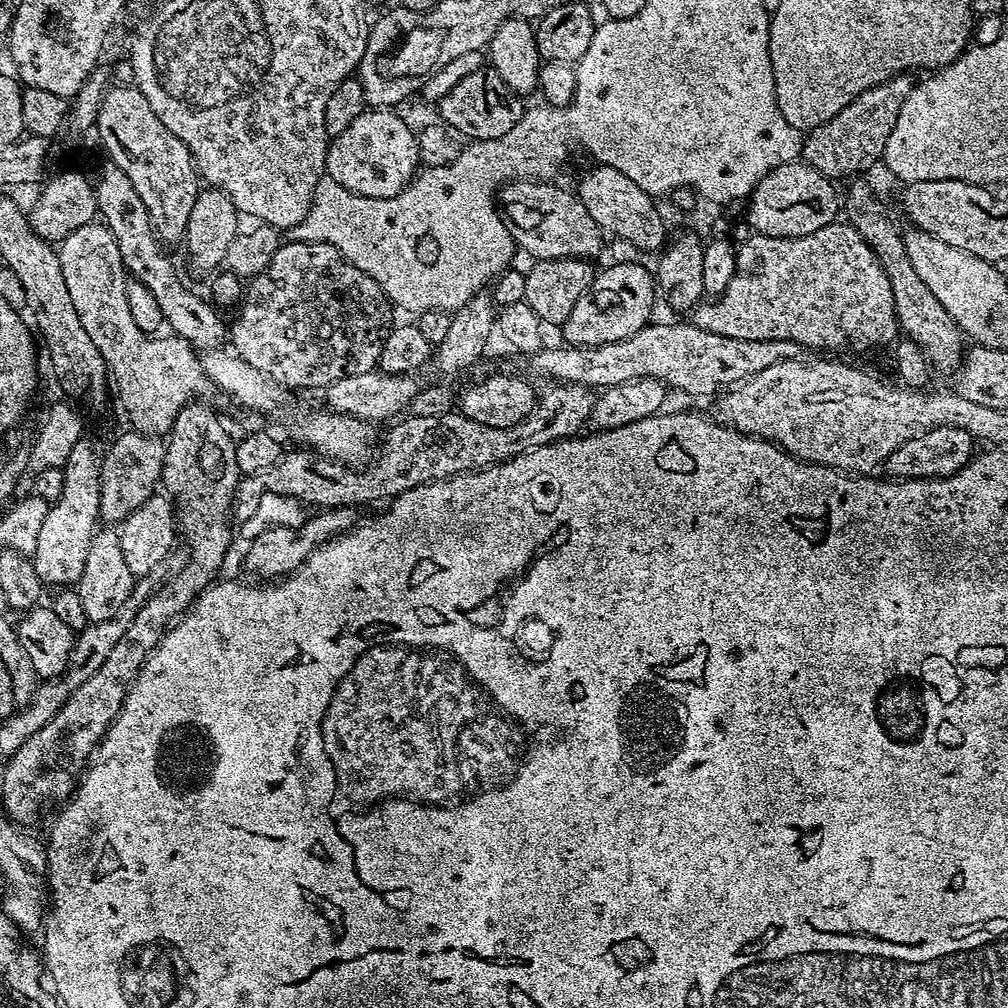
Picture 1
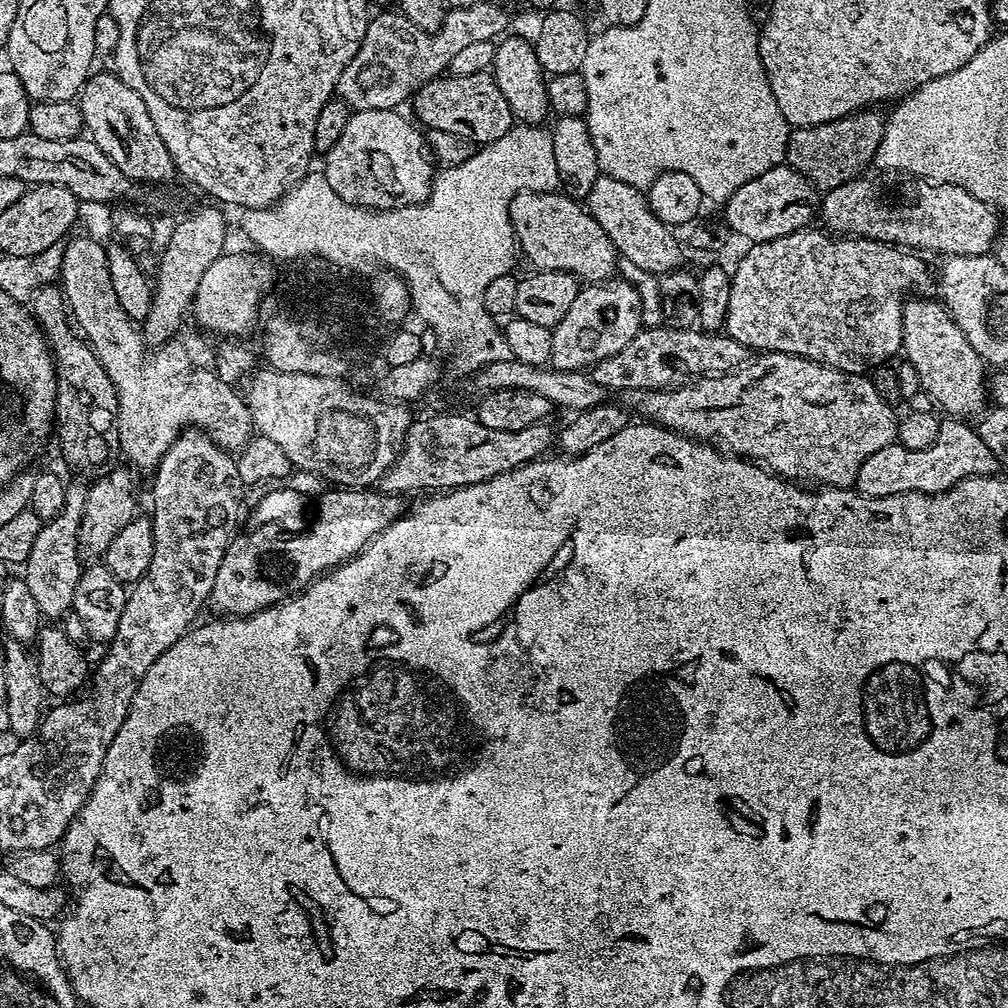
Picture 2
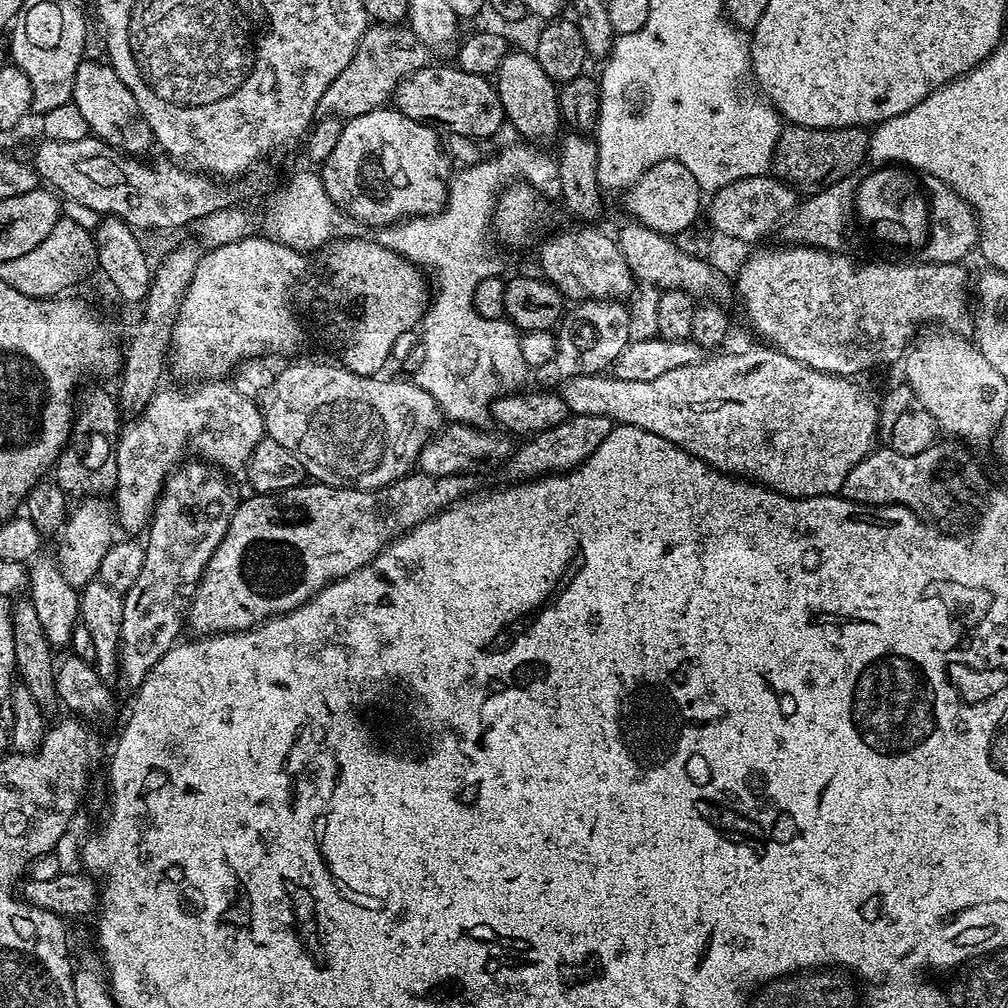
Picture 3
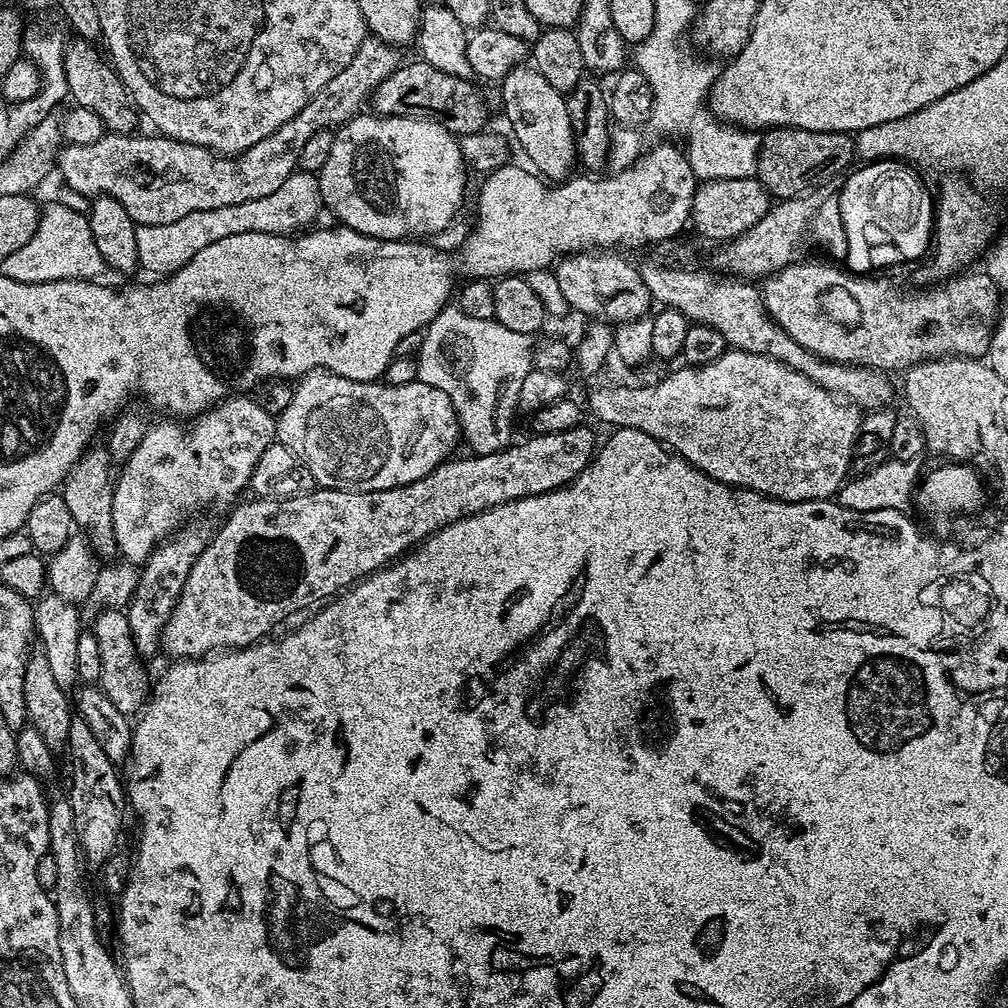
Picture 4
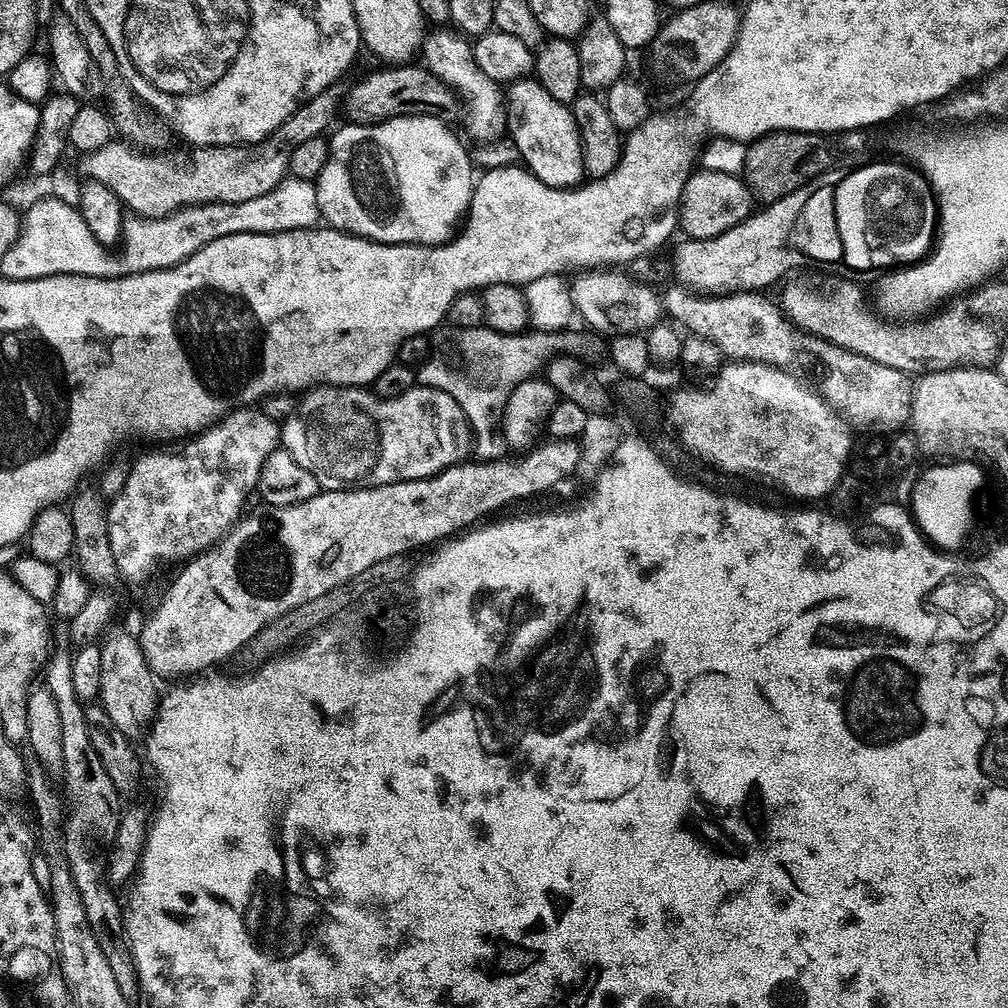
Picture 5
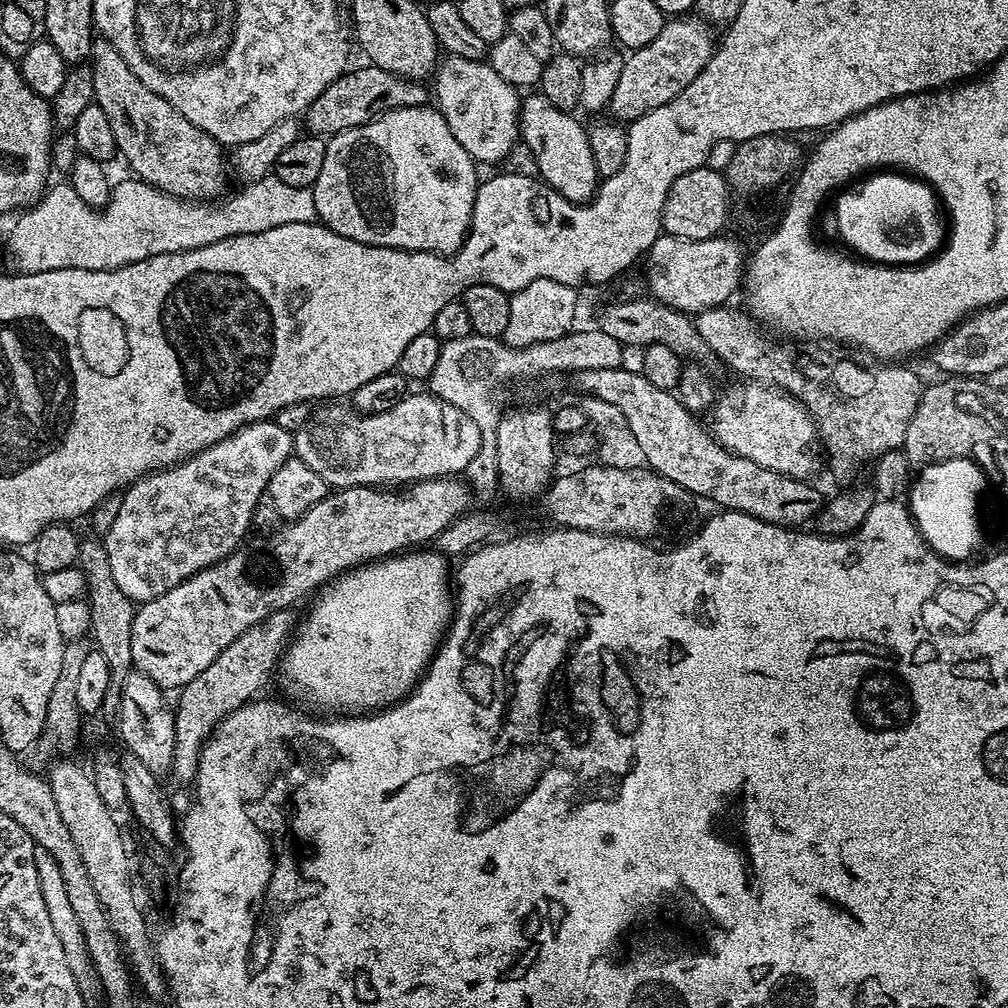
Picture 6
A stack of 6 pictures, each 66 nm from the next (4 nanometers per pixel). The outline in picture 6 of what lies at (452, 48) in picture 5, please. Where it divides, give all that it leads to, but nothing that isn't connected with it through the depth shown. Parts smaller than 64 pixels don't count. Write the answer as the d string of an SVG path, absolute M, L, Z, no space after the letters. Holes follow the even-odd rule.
M449 54L439 61L434 73L435 80L434 100L437 100L435 103L450 126L450 134L454 134L454 138L458 138L462 150L466 150L466 154L470 154L472 159L480 166L496 163L499 165L501 162L506 161L522 136L520 130L521 93L513 88L510 82L505 82L499 74L494 74L492 67L484 60L471 60L470 58Z

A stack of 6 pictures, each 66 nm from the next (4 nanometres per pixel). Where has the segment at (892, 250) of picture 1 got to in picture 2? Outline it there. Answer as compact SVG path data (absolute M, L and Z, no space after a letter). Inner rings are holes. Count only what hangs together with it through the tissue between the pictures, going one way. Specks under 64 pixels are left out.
M908 298L902 310L902 356L914 366L923 395L929 396L949 417L968 418L986 404L986 365L984 359L966 342L966 334L954 322L952 313L937 299Z

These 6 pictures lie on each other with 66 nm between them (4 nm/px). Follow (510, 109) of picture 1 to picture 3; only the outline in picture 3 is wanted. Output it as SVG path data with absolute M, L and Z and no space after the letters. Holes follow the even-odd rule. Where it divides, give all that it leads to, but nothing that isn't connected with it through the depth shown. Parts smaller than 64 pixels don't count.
M429 66L412 72L403 82L396 87L394 93L394 107L406 118L410 118L414 122L422 122L423 124L431 124L437 130L443 130L445 133L468 135L481 142L487 141L487 136L492 136L500 127L505 127L506 117L500 101L500 94L496 91L496 85L487 76L479 76L478 74L470 74L464 72L458 66L452 68L435 68Z

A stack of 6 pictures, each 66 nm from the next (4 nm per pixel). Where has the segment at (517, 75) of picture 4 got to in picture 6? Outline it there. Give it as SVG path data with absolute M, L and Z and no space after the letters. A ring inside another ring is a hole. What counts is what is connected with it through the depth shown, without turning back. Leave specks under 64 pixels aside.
M535 98L525 99L520 110L520 130L522 140L526 146L532 148L534 158L539 164L539 179L545 181L550 188L554 188L558 194L562 194L572 204L587 204L589 199L596 194L598 187L598 175L596 173L594 154L588 146L588 133L585 125L580 125L575 115L565 114L558 110L548 100Z

